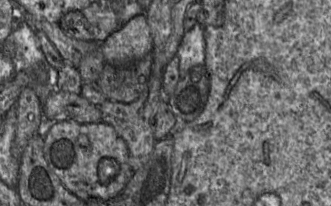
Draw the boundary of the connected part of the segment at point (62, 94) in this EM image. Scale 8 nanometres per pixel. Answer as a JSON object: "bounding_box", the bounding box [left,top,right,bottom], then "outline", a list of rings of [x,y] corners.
{"bounding_box":[42,89,100,123],"outline":[[[54,89],[42,106],[43,115],[50,121],[74,120],[78,123],[100,122],[99,106],[91,103],[80,93]]]}

